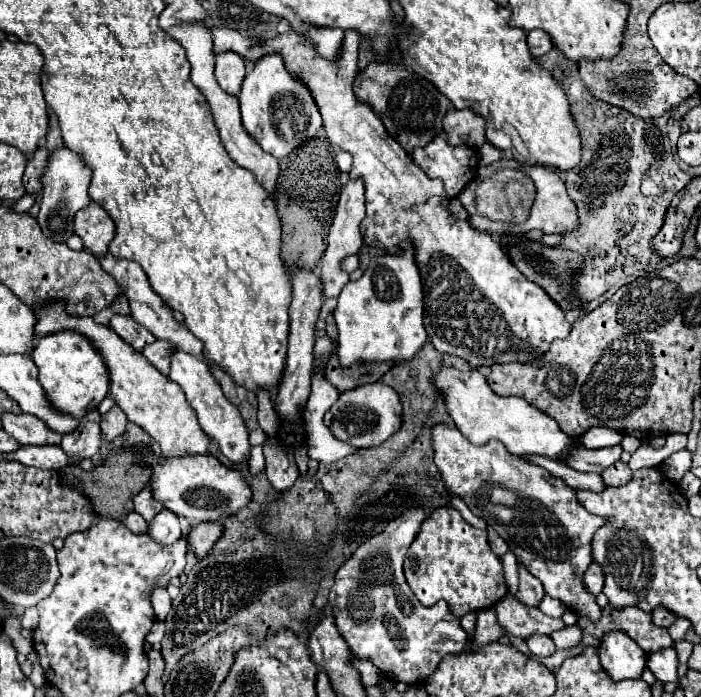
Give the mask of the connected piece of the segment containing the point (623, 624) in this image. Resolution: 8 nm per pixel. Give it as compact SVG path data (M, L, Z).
M623 607L623 609L615 609L613 617L619 629L625 631L631 639L635 639L645 653L655 653L659 649L673 645L673 639L669 637L667 629L655 627L651 623L651 613L633 607Z

